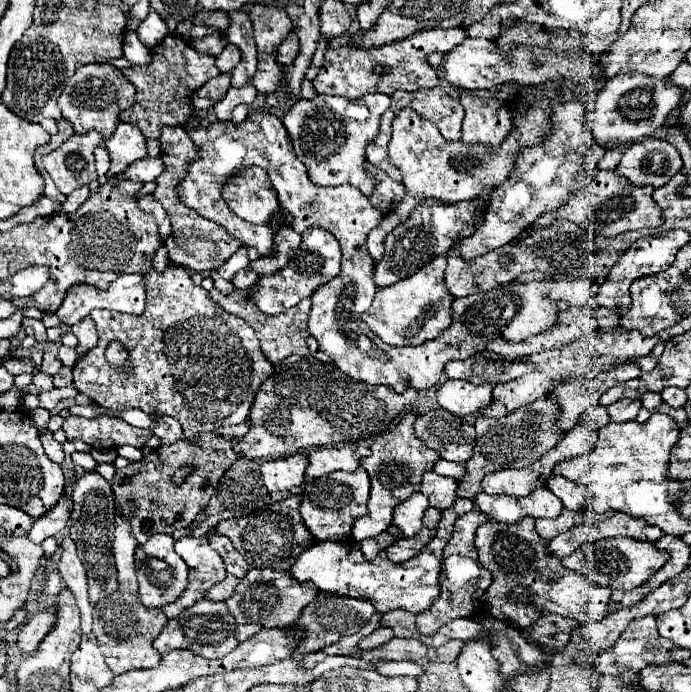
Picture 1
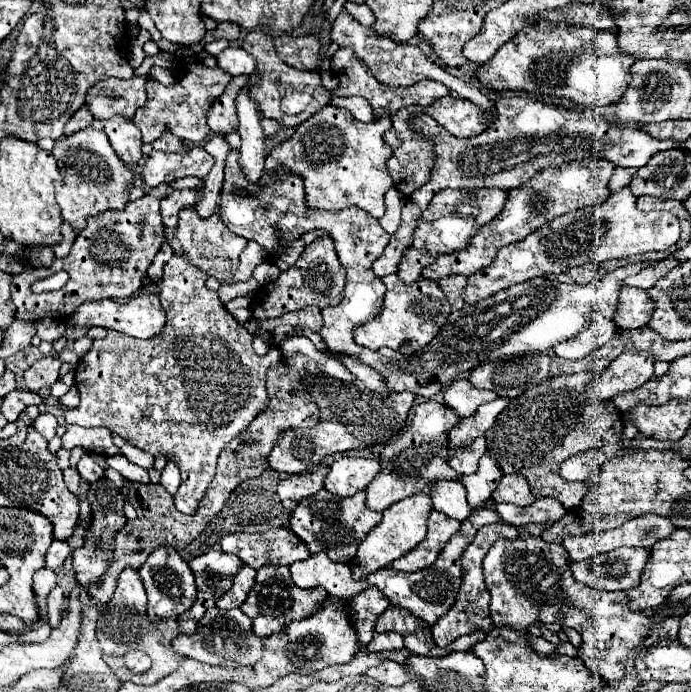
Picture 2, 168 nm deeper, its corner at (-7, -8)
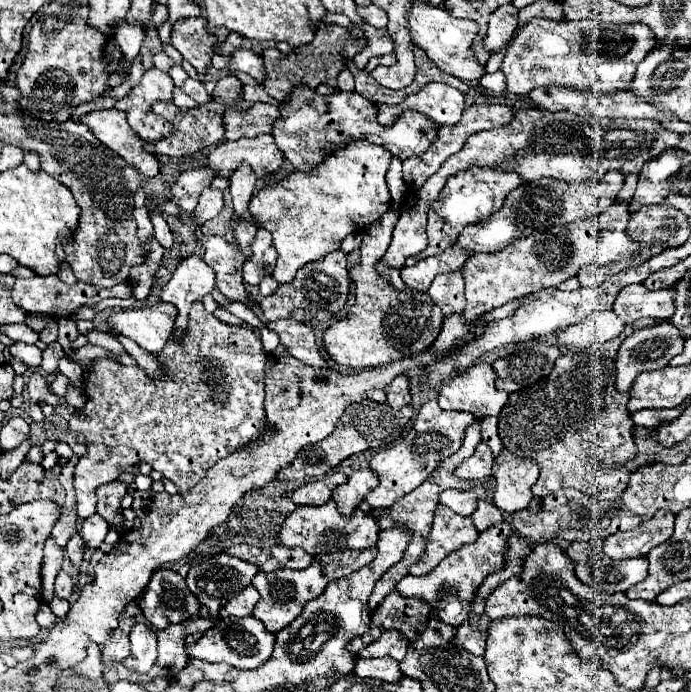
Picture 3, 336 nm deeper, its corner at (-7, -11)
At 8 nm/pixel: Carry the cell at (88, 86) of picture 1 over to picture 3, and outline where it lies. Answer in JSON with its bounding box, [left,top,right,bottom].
[115,69,175,139]

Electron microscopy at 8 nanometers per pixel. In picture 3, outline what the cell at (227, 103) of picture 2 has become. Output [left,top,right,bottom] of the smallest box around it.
[225,103,279,139]

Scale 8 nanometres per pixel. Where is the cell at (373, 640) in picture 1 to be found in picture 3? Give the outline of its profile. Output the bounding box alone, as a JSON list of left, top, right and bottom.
[359,631,409,661]

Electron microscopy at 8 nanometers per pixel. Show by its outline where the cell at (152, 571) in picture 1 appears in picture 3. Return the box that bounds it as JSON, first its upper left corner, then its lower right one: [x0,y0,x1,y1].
[139,569,199,629]

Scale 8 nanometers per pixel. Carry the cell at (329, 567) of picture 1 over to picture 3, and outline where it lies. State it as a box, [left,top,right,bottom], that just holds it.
[397,523,515,627]

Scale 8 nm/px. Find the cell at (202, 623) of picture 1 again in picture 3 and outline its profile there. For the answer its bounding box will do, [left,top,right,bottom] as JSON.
[185,617,275,669]

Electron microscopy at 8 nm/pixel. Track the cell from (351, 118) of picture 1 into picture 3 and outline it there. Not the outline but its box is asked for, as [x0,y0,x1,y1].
[249,141,391,283]

